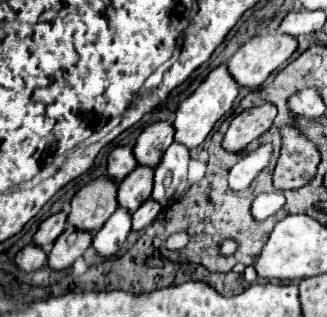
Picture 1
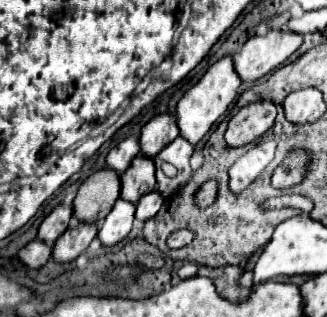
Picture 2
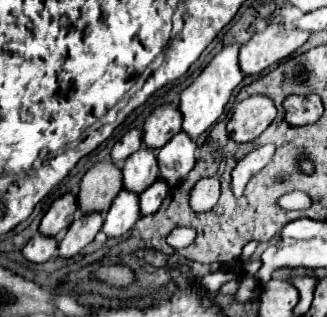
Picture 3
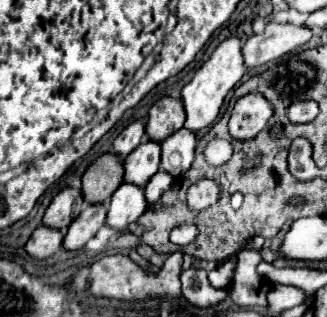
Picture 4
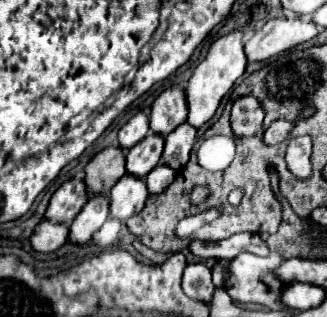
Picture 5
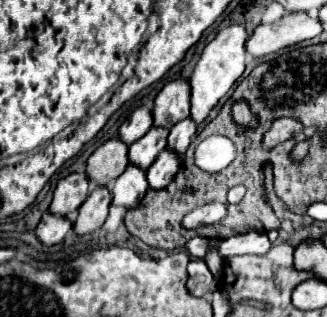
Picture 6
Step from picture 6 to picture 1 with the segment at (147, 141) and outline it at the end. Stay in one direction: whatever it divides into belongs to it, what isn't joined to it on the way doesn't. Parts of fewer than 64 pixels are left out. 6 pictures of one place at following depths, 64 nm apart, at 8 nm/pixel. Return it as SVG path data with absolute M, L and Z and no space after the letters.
M136 166L120 184L118 184L118 204L130 212L136 212L144 200L150 198L154 180L154 168Z

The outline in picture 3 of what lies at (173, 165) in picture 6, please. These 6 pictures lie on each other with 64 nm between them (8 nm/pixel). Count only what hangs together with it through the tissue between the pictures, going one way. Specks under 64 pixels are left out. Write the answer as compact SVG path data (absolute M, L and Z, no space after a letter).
M156 180L156 184L152 184L152 186L148 186L142 194L140 194L140 212L142 212L142 216L146 216L146 214L154 214L158 208L160 208L160 204L162 204L162 200L164 200L164 196L168 194L168 184L164 182L164 180Z

